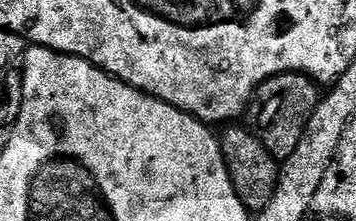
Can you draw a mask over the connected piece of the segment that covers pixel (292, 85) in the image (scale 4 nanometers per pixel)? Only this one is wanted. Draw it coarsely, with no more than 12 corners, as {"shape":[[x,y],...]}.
{"shape":[[311,75],[254,91],[248,128],[274,158],[296,152],[320,101]]}

